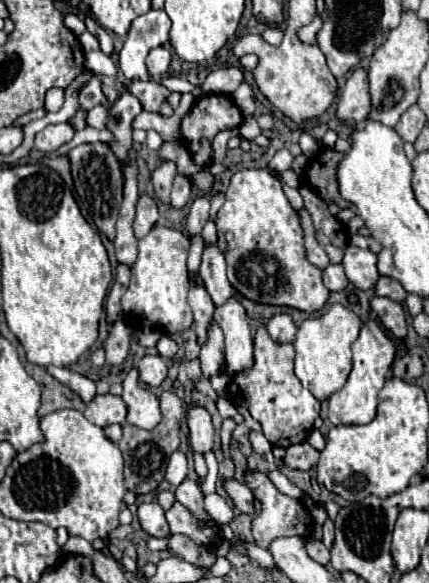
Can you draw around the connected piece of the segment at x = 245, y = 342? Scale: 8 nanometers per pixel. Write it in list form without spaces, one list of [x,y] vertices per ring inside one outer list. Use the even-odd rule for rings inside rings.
[[[230,298],[222,308],[216,308],[214,320],[226,336],[226,366],[228,374],[234,376],[252,364],[252,334],[246,310],[236,298]]]

